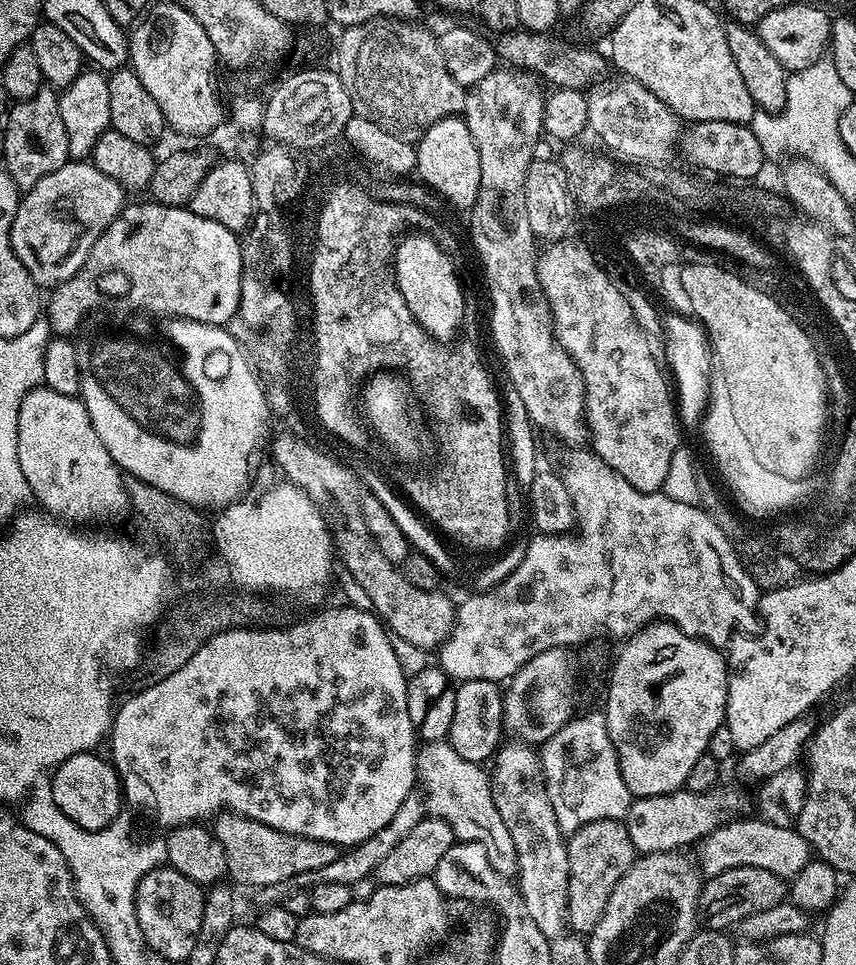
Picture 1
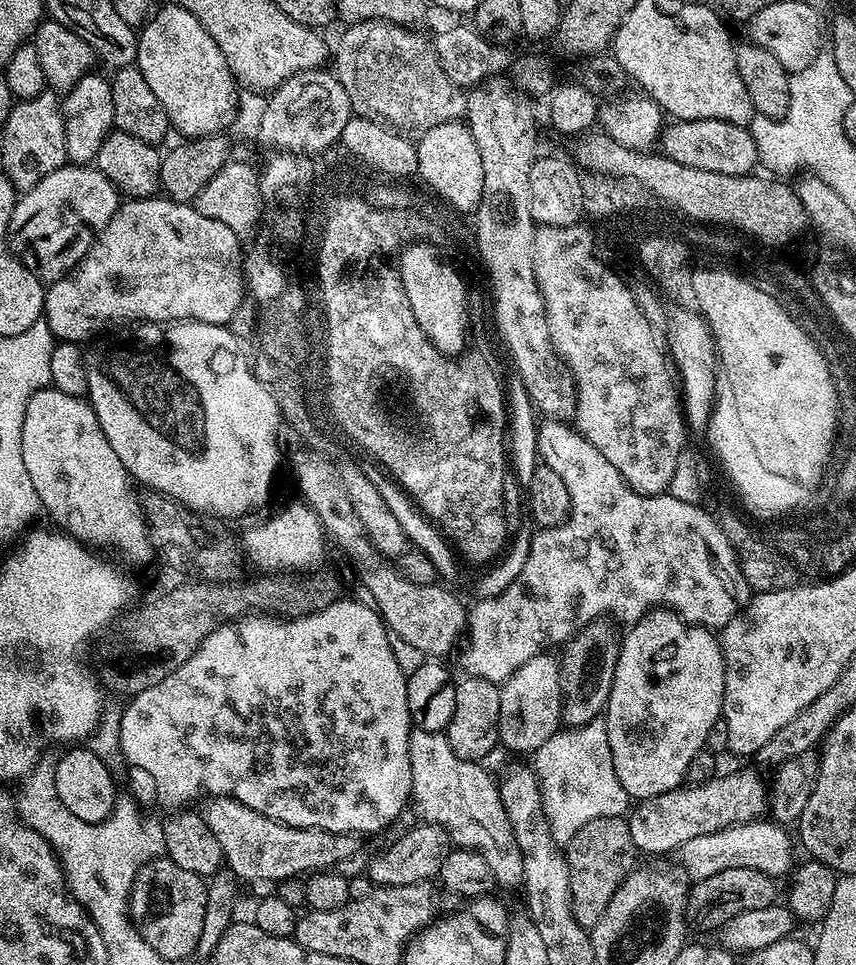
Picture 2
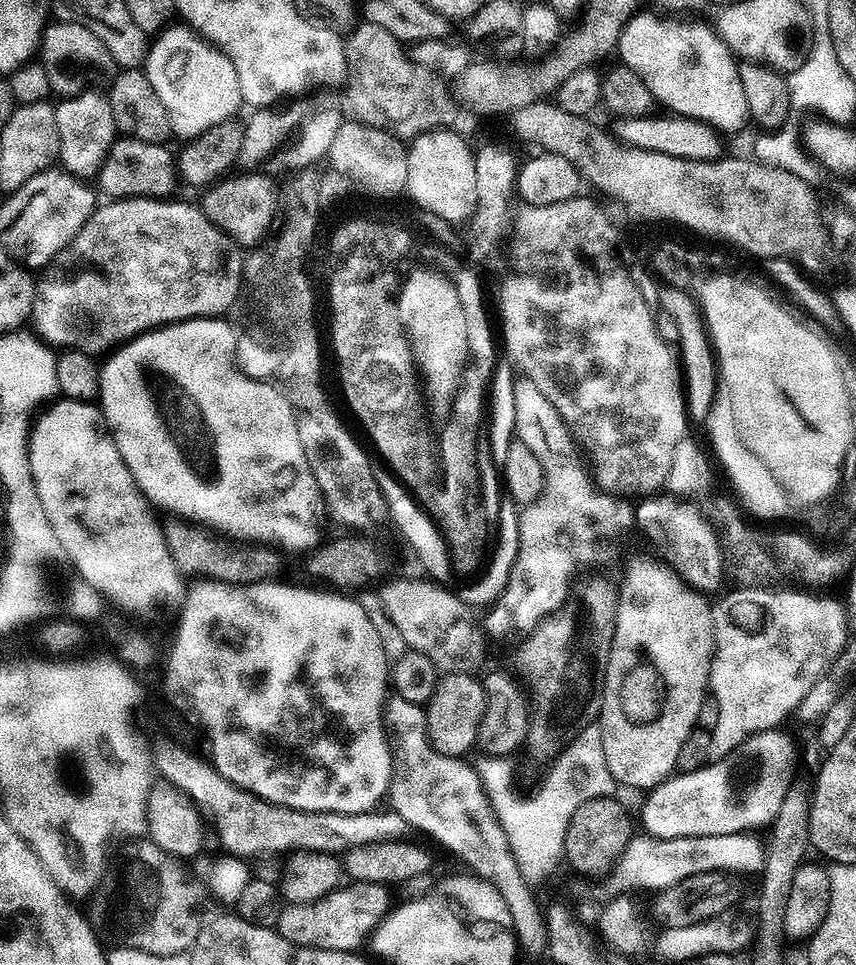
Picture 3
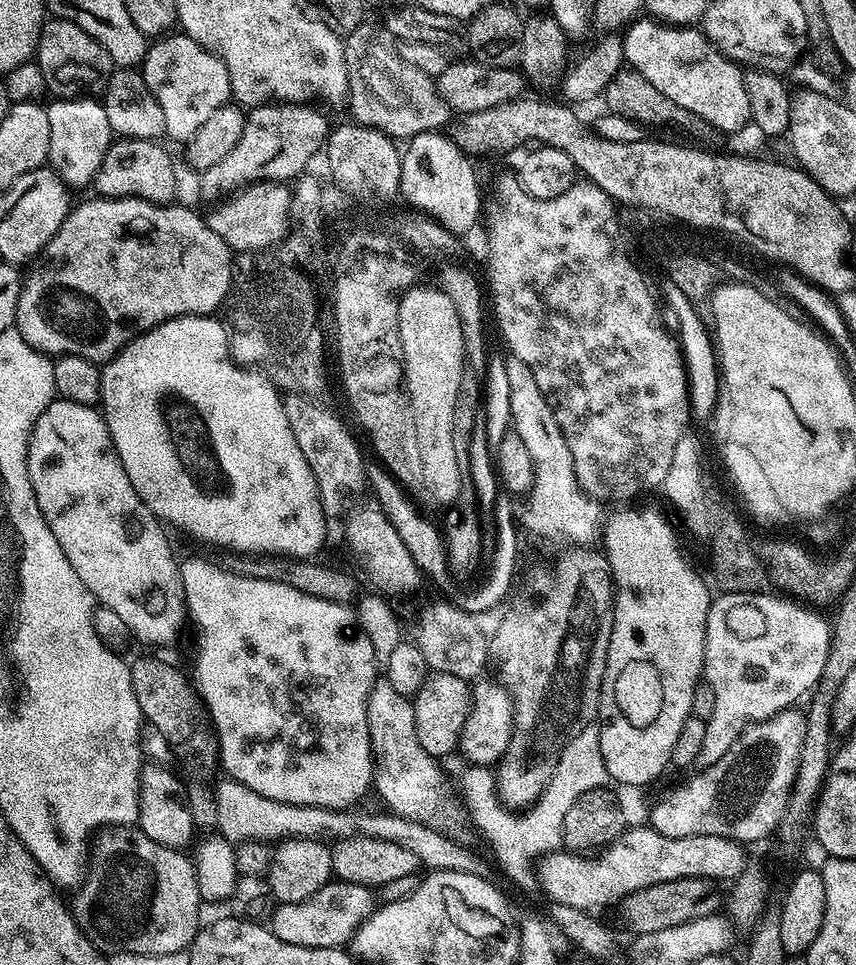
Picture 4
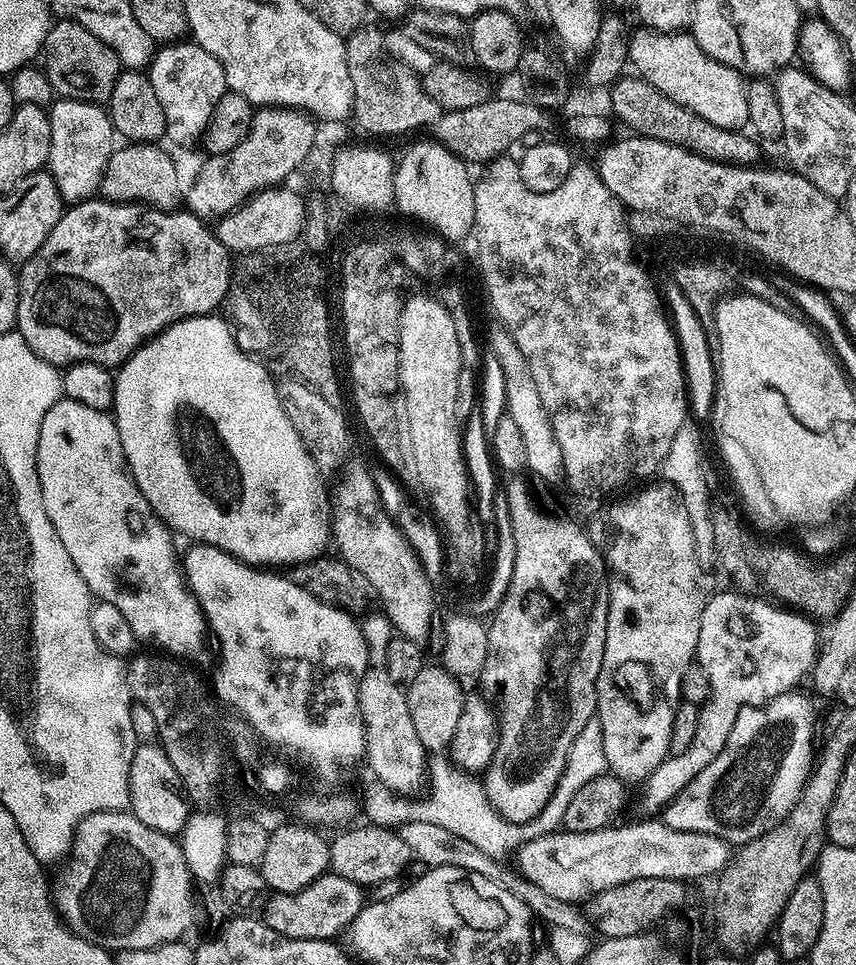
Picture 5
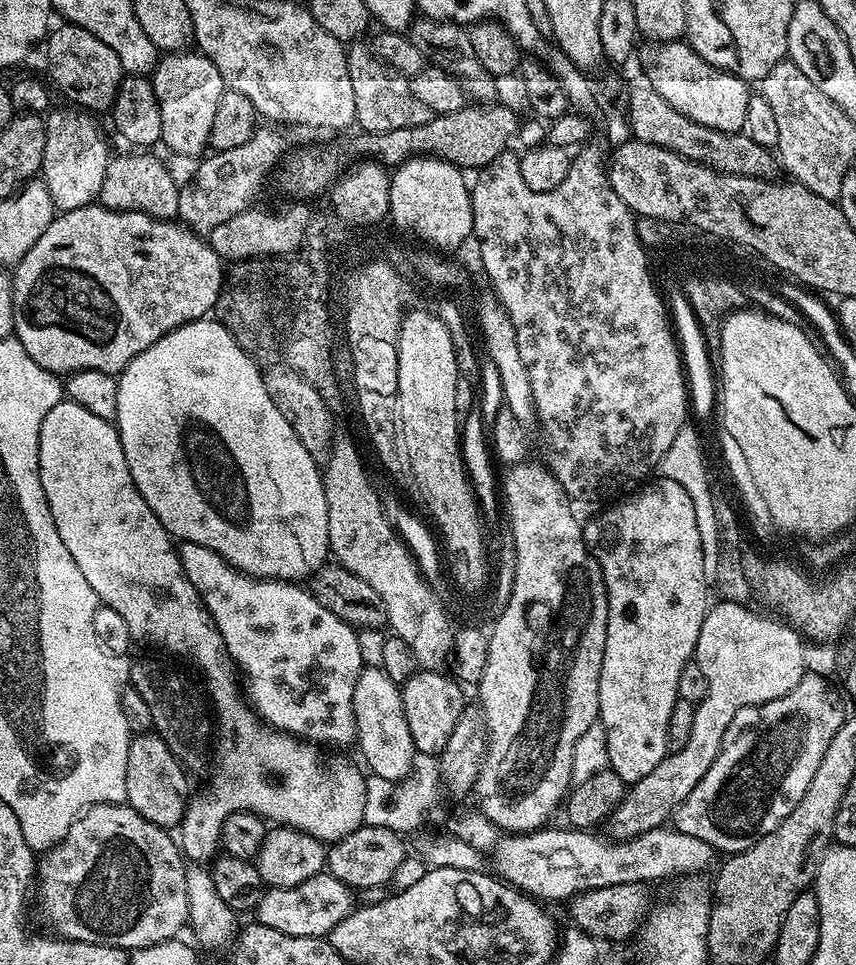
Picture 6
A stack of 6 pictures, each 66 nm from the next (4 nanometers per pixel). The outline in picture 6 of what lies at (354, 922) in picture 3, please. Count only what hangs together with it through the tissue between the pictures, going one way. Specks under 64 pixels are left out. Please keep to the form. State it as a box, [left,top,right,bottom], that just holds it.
[254,870,353,938]

